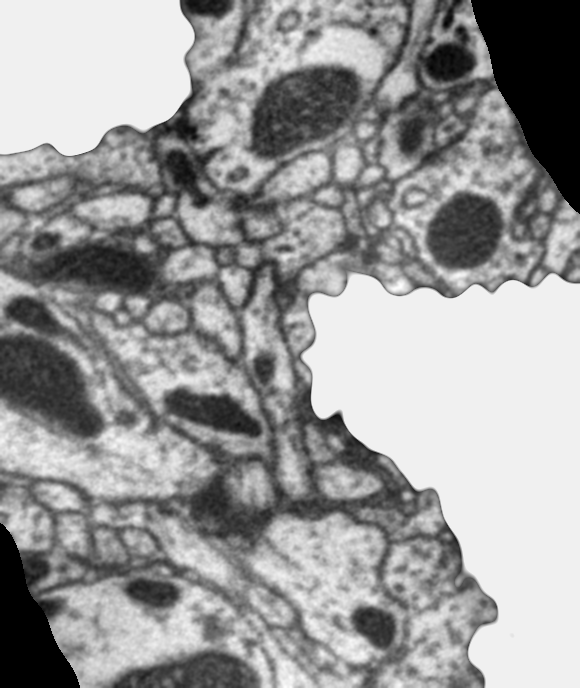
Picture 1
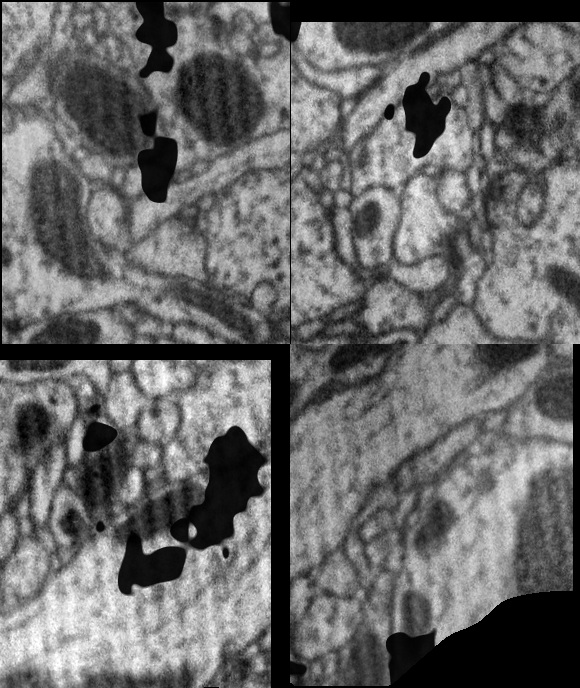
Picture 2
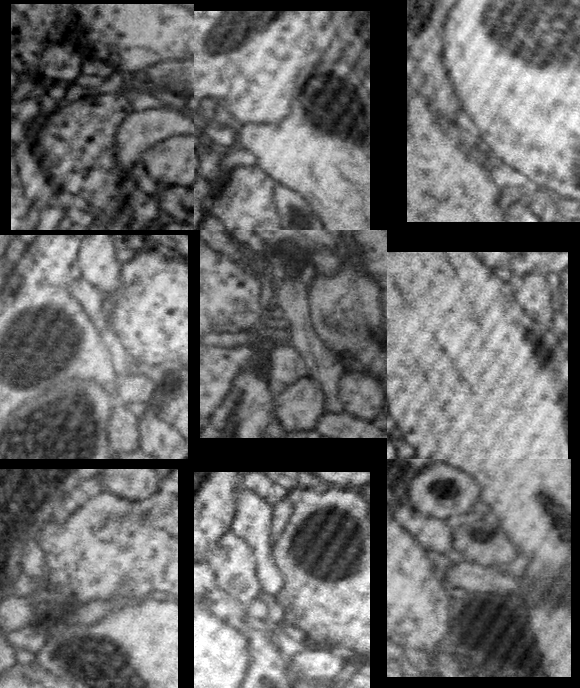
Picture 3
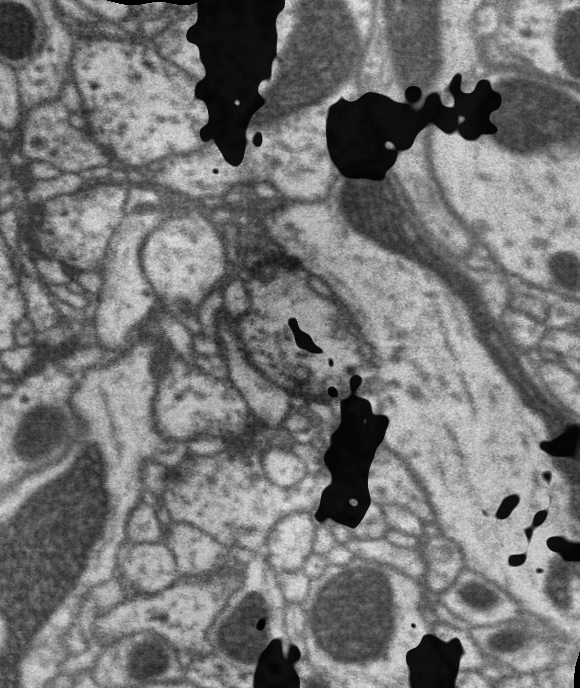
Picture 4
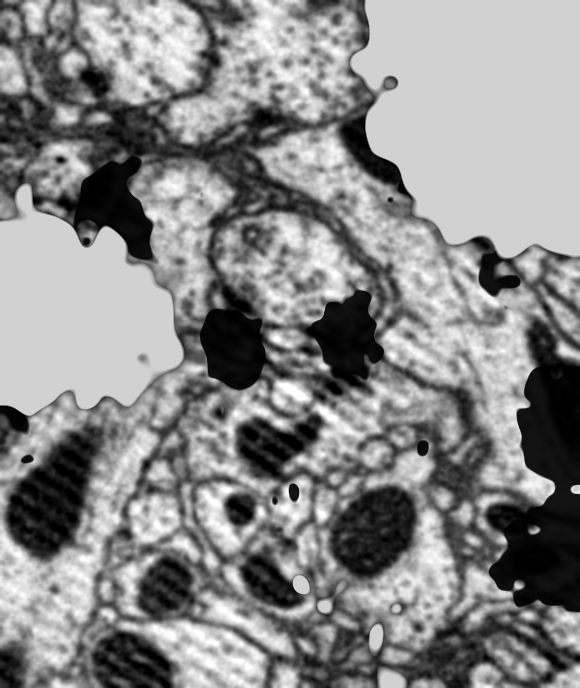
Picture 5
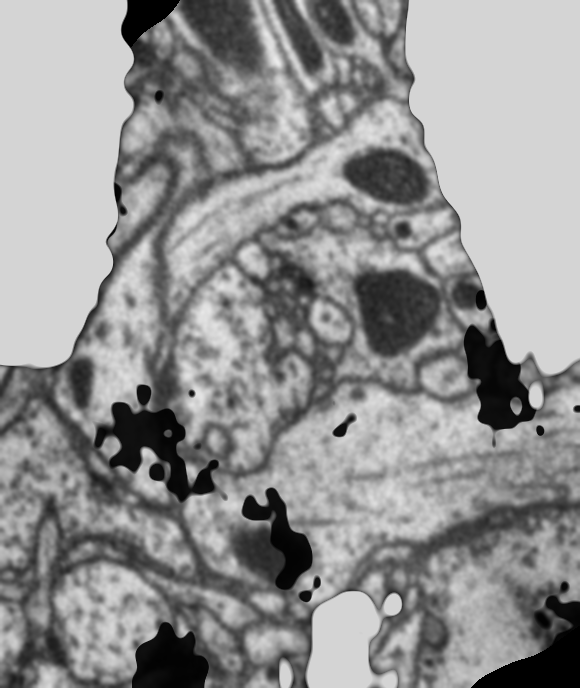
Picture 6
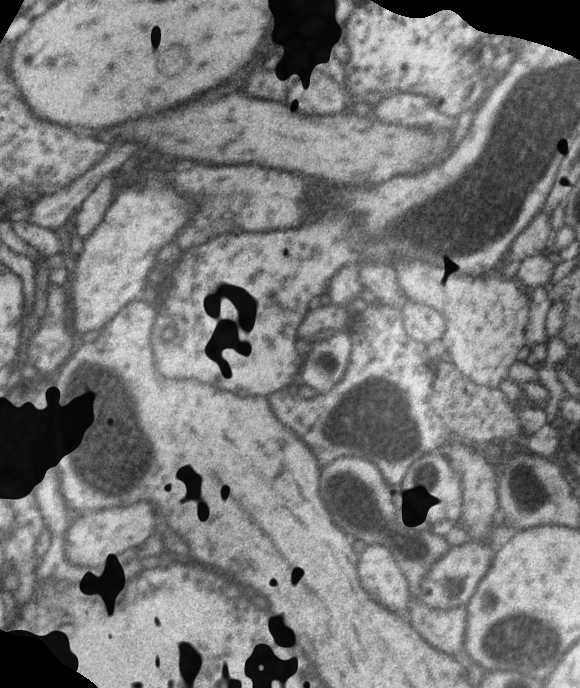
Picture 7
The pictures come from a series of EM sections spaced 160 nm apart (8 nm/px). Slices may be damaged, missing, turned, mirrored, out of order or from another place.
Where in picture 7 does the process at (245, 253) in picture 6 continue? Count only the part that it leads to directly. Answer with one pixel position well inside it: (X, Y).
(346, 285)

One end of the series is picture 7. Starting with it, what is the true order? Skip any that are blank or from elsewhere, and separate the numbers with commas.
7, 6, 5, 4, 3, 2, 1

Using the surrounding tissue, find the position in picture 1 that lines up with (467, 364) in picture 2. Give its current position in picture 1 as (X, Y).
(315, 564)

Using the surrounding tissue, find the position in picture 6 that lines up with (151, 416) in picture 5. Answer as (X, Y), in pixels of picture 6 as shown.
(425, 423)

